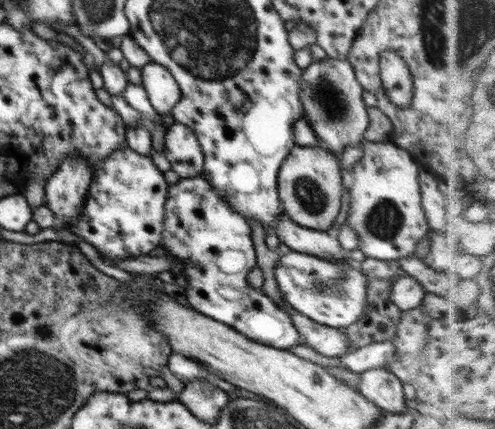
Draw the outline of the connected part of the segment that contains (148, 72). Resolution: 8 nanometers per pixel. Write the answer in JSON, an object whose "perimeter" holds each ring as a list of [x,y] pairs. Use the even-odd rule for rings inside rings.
{"perimeter":[[[156,62],[141,67],[142,87],[157,113],[169,118],[172,107],[180,101],[182,90],[170,70]]]}

